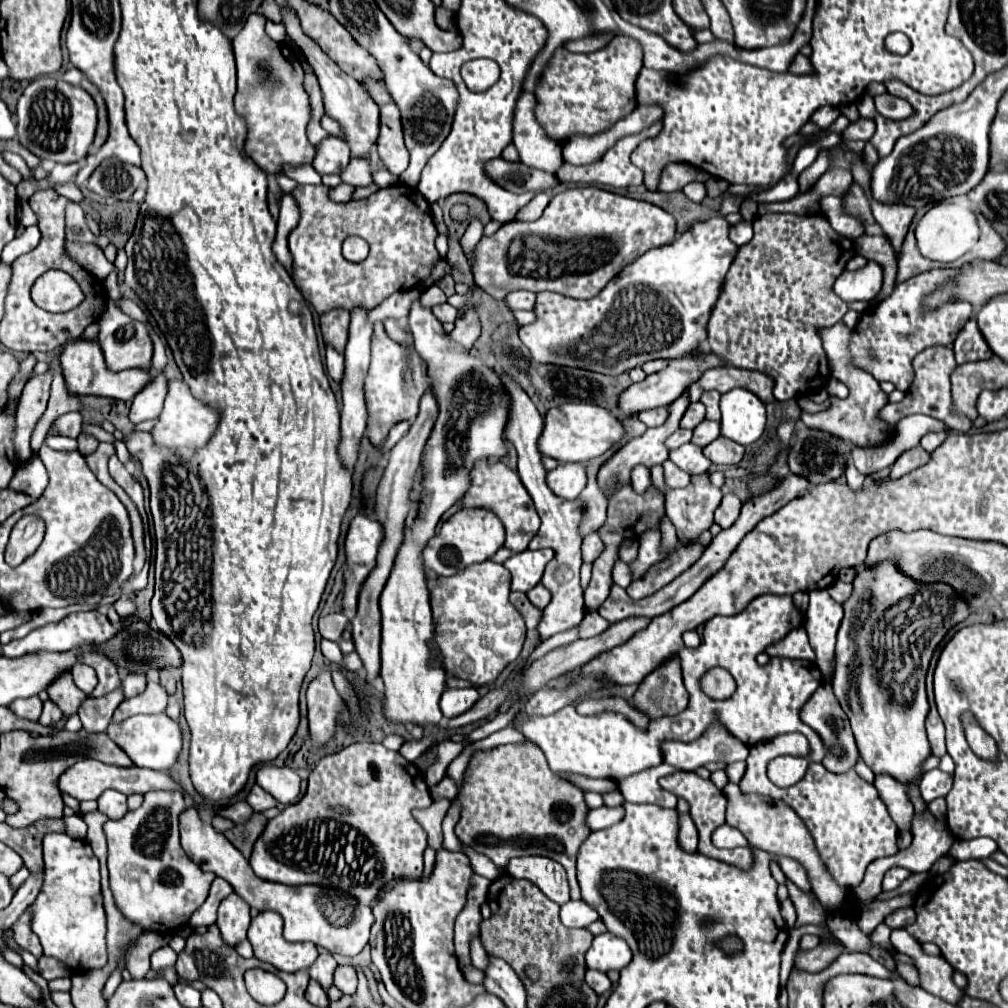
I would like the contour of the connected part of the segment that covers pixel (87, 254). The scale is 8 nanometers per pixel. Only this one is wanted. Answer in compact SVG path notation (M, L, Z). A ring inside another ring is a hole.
M65 240L65 246L67 246L67 254L71 254L75 262L79 262L89 274L100 281L115 269L114 264L105 258L103 250L97 248L95 244L79 244Z

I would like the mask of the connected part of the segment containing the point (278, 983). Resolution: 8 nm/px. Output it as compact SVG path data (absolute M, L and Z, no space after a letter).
M257 968L247 970L245 984L247 984L249 994L261 1004L275 1004L277 1000L281 1000L285 996L285 984L273 972L265 972L265 970L257 970Z

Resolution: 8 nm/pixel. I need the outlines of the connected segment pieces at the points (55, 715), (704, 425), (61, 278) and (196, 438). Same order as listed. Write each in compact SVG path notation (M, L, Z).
M47 700L45 706L43 706L43 714L41 714L41 718L39 718L39 724L47 726L47 724L51 724L51 722L57 722L61 716L63 716L63 712L61 712L51 700Z
M703 420L699 426L695 426L693 430L693 438L691 442L695 446L707 446L711 440L715 440L719 436L719 422L711 422L711 420Z
M45 272L31 290L33 302L47 312L69 312L81 304L81 288L65 272Z
M171 380L169 382L169 392L165 398L165 408L159 416L157 426L153 428L153 438L157 444L163 446L191 446L191 448L201 448L207 444L211 434L215 432L219 424L219 414L203 404L201 400L191 396L189 386L183 380Z

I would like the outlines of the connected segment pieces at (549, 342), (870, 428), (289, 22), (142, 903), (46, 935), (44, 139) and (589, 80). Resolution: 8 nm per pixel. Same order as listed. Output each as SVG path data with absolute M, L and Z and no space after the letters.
M713 216L709 220L703 220L703 222L697 222L693 224L687 232L683 232L675 242L671 244L665 244L665 246L657 246L655 250L647 250L647 254L639 256L635 262L631 262L631 266L625 266L595 298L589 298L589 300L575 300L575 298L567 298L563 294L555 294L555 292L539 292L537 294L537 302L535 302L535 316L537 320L533 324L527 324L527 326L521 326L519 328L519 338L523 340L523 344L531 350L531 356L537 360L537 362L551 362L551 364L559 364L559 366L573 366L573 368L587 368L591 372L603 372L603 374L611 374L611 376L617 376L617 374L623 374L635 366L641 366L643 362L649 362L649 360L657 360L657 358L681 358L693 350L699 348L699 344L707 338L707 322L709 322L709 316L711 316L711 310L719 298L719 290L721 290L721 284L725 280L725 274L731 266L731 262L735 260L735 254L737 254L737 246L729 240L729 222L723 218L723 216Z
M837 322L835 326L825 328L821 332L821 338L823 338L823 348L829 360L831 376L837 376L837 380L841 380L851 390L851 394L845 399L830 395L831 406L828 409L817 412L817 414L807 414L807 412L801 414L803 424L807 428L835 434L835 438L843 438L845 442L855 442L857 446L877 446L889 440L893 434L893 426L887 426L885 422L879 422L877 418L877 412L887 404L887 394L879 388L879 382L871 374L867 374L865 370L853 364L853 356L849 352L851 330L843 322Z
M289 6L281 8L281 16L283 16L287 36L291 36L291 40L301 48L307 62L315 70L315 76L319 80L323 100L325 100L325 114L335 118L341 124L343 134L345 134L345 142L351 148L351 156L355 156L355 158L363 156L365 152L369 152L371 146L375 146L375 140L379 134L379 106L373 102L373 98L367 94L367 90L359 82L355 82L355 78L343 74L339 70L339 66L331 58L327 58L327 54L307 34L303 34L303 28L299 26L299 18L297 18L295 10L291 10Z
M147 792L143 804L127 812L121 820L109 820L105 824L109 844L109 882L119 910L127 920L139 924L143 932L159 932L161 928L177 930L189 922L189 916L207 900L209 886L215 878L211 872L203 872L179 844L179 814L187 808L181 792Z
M47 834L43 838L43 860L45 860L45 886L39 898L33 902L33 932L39 936L45 956L61 960L71 970L93 970L107 964L107 918L103 908L103 896L99 888L99 860L85 840L73 840L67 834Z
M39 76L21 94L17 102L17 138L21 146L59 164L81 162L95 136L97 106L93 98L79 86L67 84L59 76Z
M627 36L613 38L605 48L599 52L591 54L573 54L565 48L555 50L551 56L551 62L547 62L547 70L543 70L537 88L535 88L535 98L537 98L537 108L535 108L535 118L543 126L545 134L549 134L553 140L559 144L567 142L575 134L585 134L593 136L599 132L609 130L619 118L625 118L631 110L635 110L637 100L635 100L635 80L637 74L643 66L643 50L639 42Z

